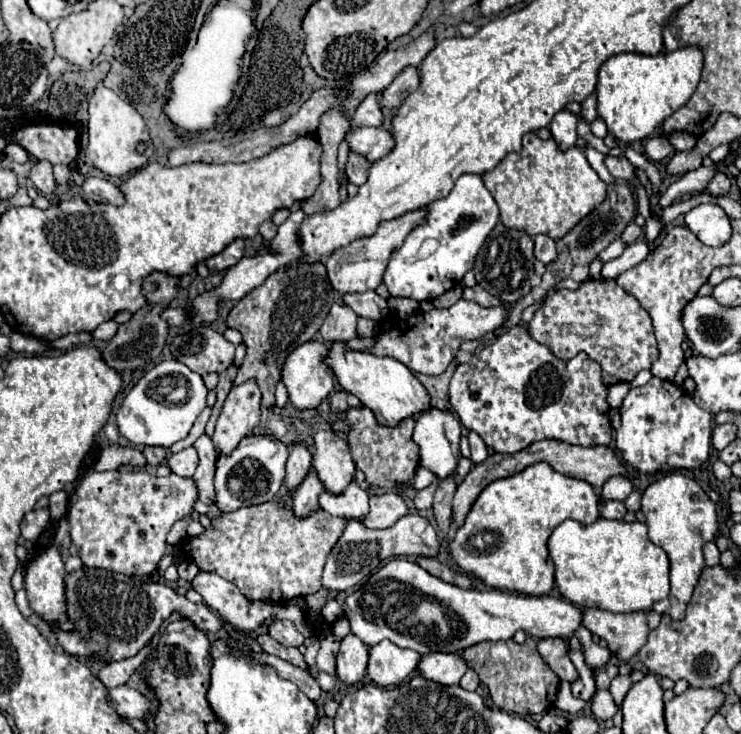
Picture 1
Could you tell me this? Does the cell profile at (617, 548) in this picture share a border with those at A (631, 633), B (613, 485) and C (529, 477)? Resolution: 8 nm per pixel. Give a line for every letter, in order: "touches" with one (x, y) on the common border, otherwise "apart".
A: touches (614, 611)
B: apart
C: touches (549, 536)

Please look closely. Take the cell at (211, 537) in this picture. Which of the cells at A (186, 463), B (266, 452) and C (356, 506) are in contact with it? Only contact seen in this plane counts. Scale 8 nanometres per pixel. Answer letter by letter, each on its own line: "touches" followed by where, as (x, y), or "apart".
A: apart
B: touches (250, 505)
C: touches (332, 515)

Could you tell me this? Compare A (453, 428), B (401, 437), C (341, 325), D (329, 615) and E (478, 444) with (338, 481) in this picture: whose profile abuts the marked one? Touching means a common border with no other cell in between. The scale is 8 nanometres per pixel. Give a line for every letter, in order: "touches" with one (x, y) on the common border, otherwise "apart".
A: apart
B: touches (350, 452)
C: apart
D: apart
E: apart

